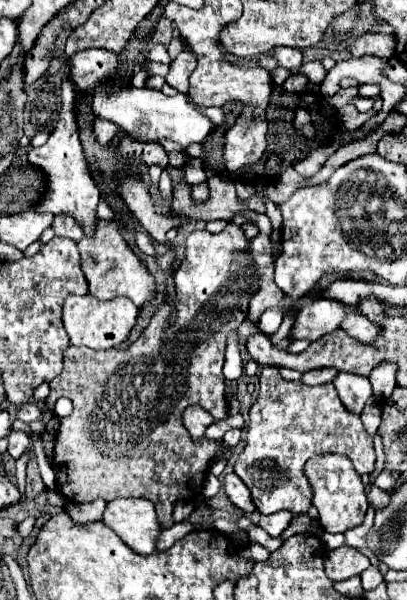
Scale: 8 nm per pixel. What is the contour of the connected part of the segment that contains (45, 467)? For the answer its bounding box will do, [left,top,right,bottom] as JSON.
[34,437,57,489]

